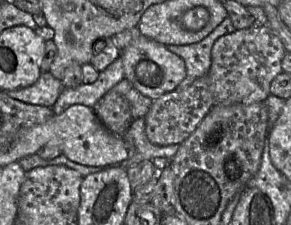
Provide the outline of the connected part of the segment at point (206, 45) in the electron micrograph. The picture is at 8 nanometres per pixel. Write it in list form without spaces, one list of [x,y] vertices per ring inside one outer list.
[[[225,18],[207,37],[189,45],[166,45],[172,53],[178,55],[185,62],[186,77],[174,91],[187,89],[200,77],[207,75],[211,67],[212,48],[222,36],[235,32],[236,29],[230,18]]]

